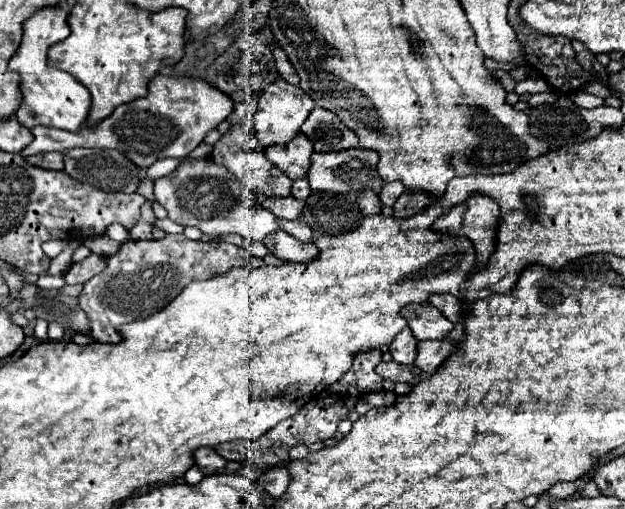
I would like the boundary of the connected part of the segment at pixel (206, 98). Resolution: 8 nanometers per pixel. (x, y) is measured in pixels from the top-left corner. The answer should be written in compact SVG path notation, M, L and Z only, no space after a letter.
M156 75L148 83L148 95L134 99L126 105L114 109L114 113L102 119L94 127L70 133L50 127L34 127L34 141L22 149L22 155L36 155L46 151L68 151L74 147L90 149L118 149L140 169L148 169L152 163L164 157L184 159L196 149L204 135L222 123L232 111L232 99L222 91L210 87L202 79L176 77L176 75Z

